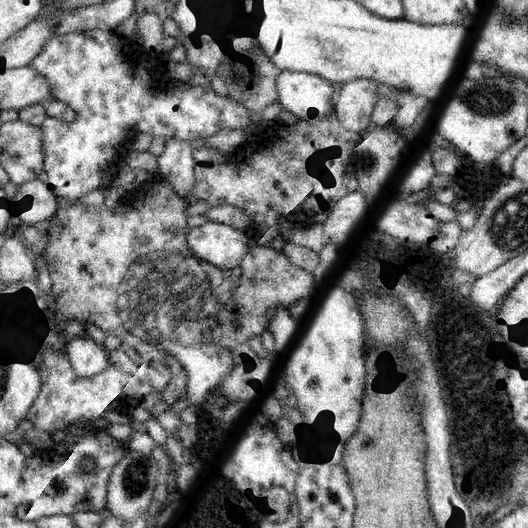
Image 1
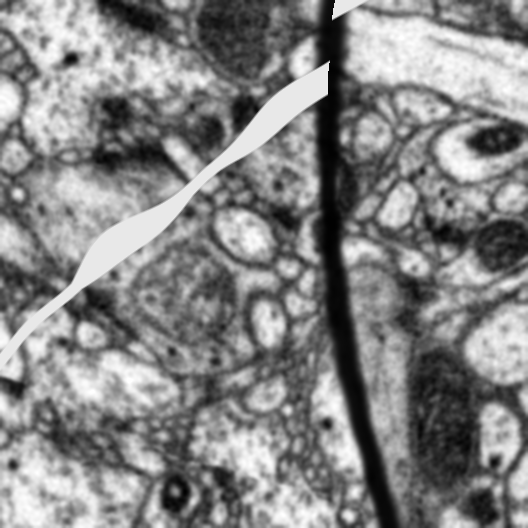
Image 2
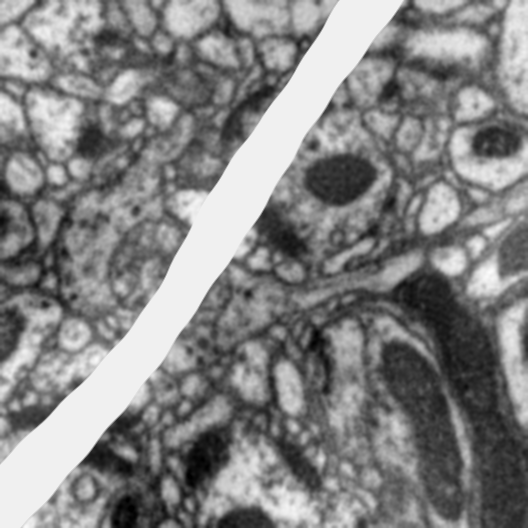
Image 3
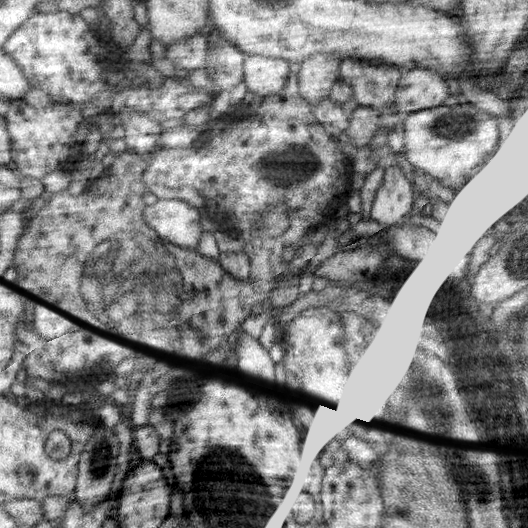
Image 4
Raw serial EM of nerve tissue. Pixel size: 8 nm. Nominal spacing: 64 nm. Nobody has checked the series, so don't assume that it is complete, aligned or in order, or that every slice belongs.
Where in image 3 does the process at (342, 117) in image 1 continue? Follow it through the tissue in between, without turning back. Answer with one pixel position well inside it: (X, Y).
(371, 77)

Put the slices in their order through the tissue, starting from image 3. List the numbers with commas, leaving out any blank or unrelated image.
3, 4, 1, 2

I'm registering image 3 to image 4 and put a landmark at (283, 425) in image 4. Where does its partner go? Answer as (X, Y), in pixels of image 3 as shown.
(295, 476)

